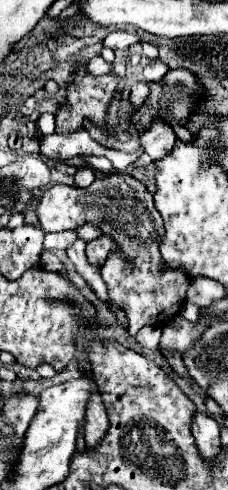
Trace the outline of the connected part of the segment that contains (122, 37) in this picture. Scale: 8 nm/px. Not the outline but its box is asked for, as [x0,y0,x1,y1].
[104,30,140,50]

